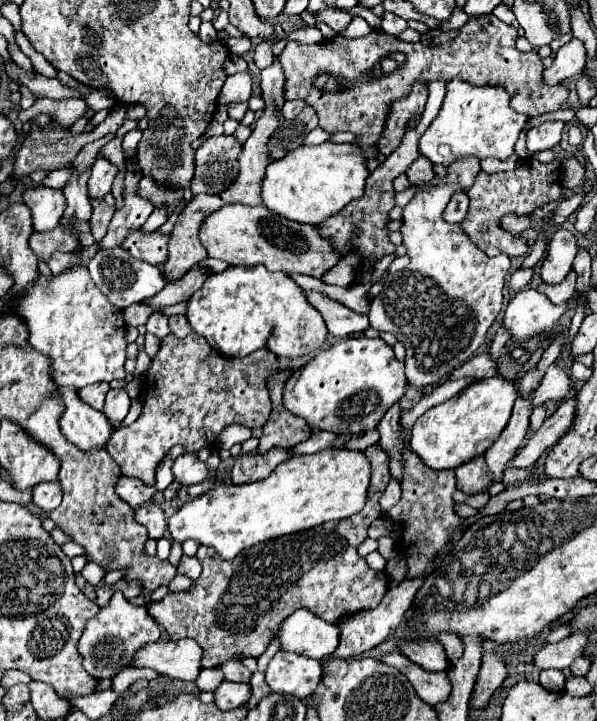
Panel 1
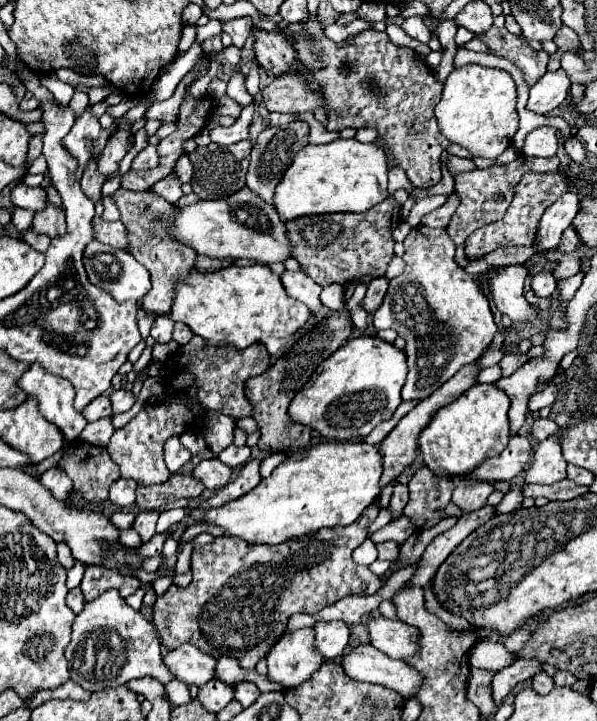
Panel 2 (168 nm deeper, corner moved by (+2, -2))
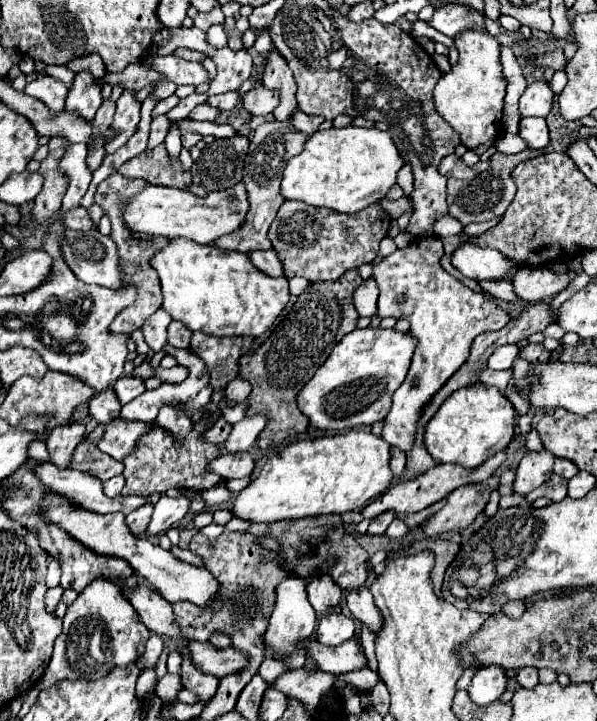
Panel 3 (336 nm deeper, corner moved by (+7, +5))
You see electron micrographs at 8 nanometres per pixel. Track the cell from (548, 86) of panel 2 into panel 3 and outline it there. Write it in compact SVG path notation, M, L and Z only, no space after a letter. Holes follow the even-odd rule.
M534 81L528 85L524 95L520 97L520 115L522 117L546 117L552 109L554 93L550 91L546 81Z

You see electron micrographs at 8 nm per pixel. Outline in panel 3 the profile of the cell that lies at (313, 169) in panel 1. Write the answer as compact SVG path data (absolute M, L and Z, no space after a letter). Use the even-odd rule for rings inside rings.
M354 125L342 129L332 127L328 131L316 131L314 135L310 135L308 141L304 143L304 151L288 161L282 179L282 195L286 199L302 201L312 207L328 207L338 213L358 213L368 205L386 197L390 187L396 183L396 173L402 169L402 165L404 159L400 157L400 151L394 145L388 131L380 131L376 127L364 129Z

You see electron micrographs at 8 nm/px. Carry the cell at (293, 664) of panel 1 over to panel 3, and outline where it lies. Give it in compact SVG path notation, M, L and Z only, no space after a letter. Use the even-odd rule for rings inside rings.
M284 577L278 587L276 587L276 607L270 615L270 625L266 631L266 643L280 651L286 653L288 657L284 663L290 665L290 669L300 669L306 661L306 653L302 649L302 641L310 639L316 627L316 611L312 609L308 597L306 597L306 581L300 577Z

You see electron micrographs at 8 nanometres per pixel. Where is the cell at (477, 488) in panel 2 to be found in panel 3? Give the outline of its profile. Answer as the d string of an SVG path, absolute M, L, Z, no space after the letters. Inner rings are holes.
M472 483L458 487L454 493L448 495L446 505L434 513L424 523L426 537L442 535L442 533L458 533L472 525L478 513L484 511L488 505L492 489L486 483Z

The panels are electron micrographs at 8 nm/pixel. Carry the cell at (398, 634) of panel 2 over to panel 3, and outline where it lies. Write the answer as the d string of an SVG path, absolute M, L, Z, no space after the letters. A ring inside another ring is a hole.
M360 587L356 591L348 591L344 595L344 599L346 599L346 605L348 605L348 609L350 609L354 619L358 619L360 623L368 625L372 629L372 633L376 633L380 629L382 617L380 617L380 613L378 613L378 609L376 609L376 605L374 605L374 601L370 597L370 589L368 587Z

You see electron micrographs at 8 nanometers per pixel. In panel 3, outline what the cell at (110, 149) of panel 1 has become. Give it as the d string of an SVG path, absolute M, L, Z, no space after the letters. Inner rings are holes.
M88 71L76 73L74 81L68 87L66 109L68 111L78 111L80 117L92 121L100 103L102 103L102 95L100 95L98 81Z

